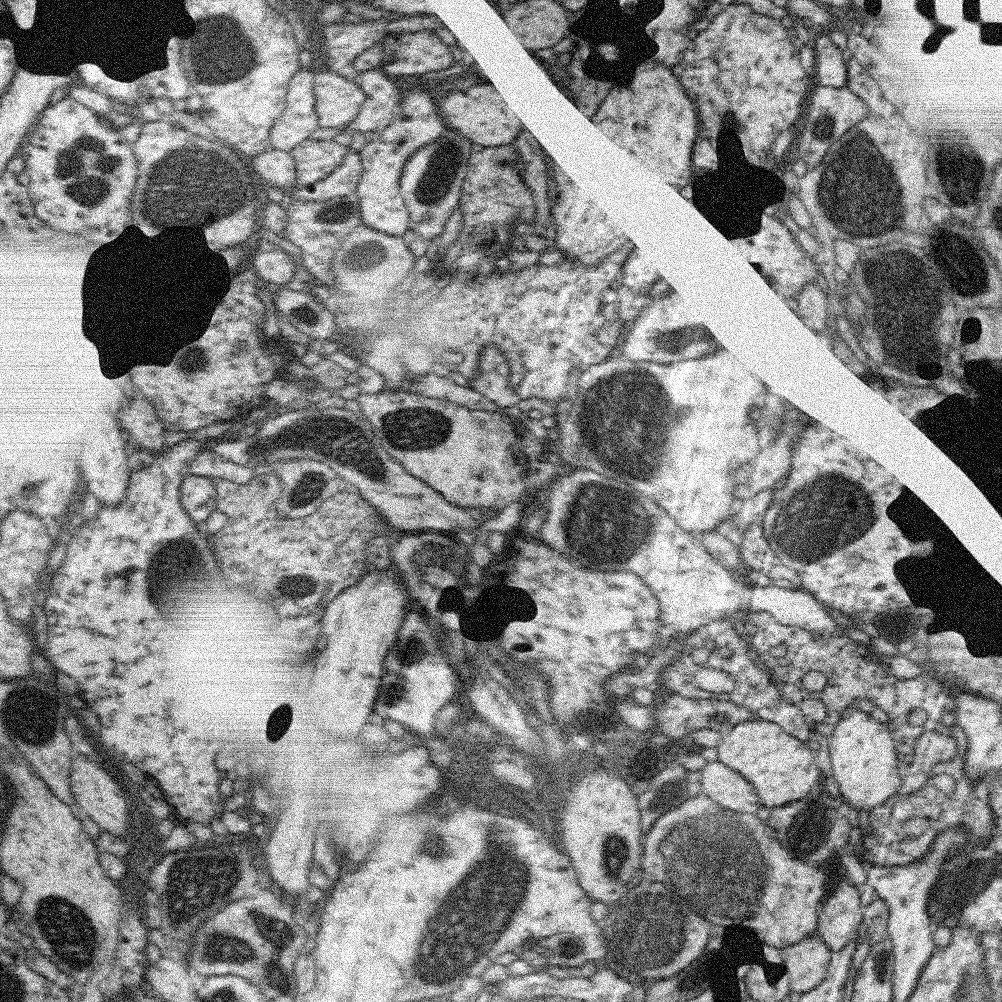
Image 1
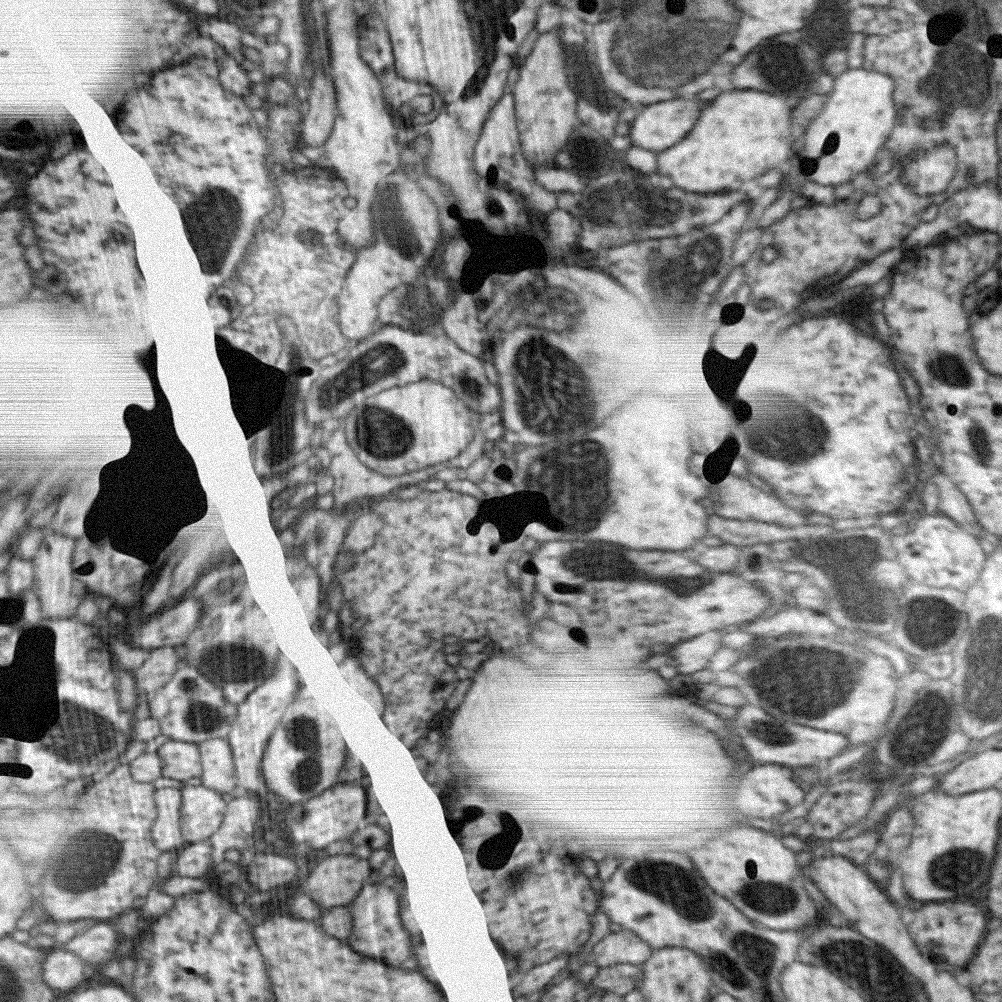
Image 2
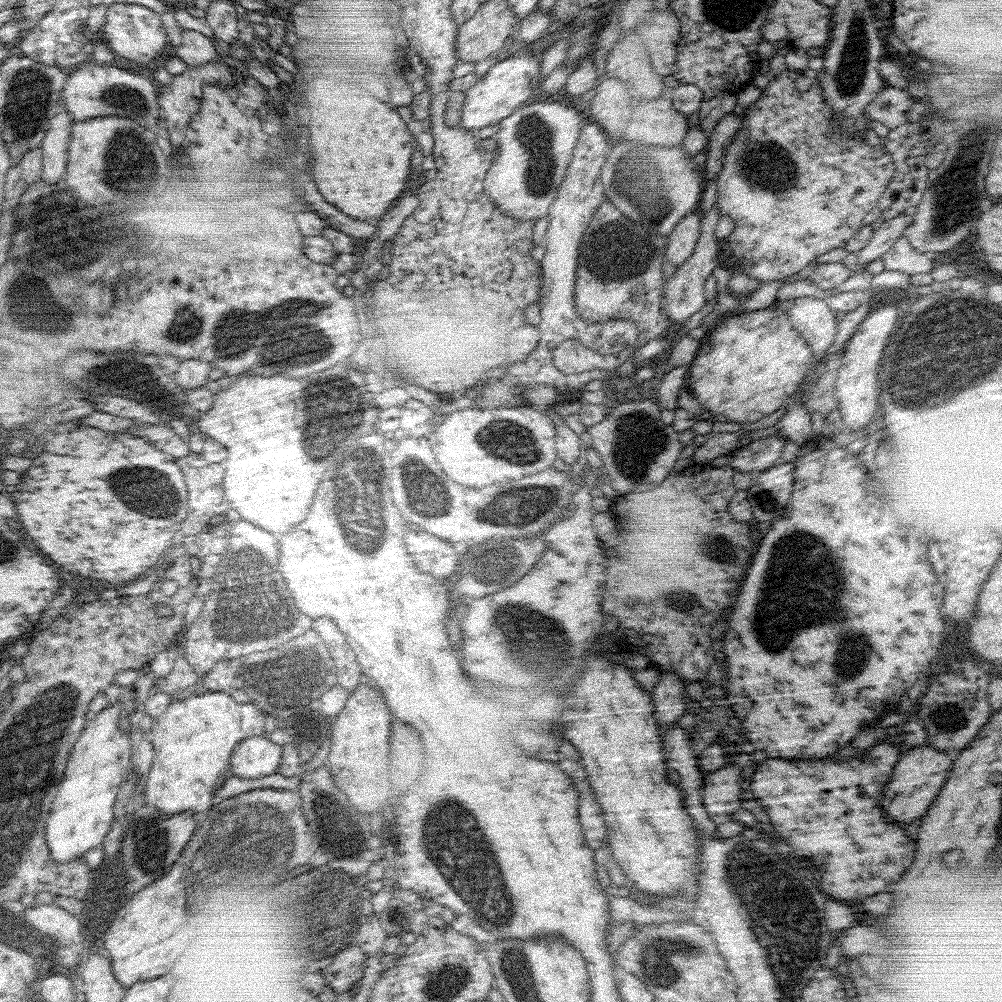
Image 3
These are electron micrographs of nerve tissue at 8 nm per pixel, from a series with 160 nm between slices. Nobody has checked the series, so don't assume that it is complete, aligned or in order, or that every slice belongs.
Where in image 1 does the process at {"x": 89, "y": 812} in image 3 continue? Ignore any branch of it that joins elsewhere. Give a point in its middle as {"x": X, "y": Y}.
{"x": 863, "y": 758}

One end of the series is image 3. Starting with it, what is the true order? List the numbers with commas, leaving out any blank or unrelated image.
3, 2, 1

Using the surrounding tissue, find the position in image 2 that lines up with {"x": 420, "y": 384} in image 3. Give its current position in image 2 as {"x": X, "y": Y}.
{"x": 469, "y": 497}

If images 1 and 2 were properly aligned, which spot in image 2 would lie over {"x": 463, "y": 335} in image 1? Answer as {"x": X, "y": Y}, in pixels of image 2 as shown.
{"x": 398, "y": 552}

